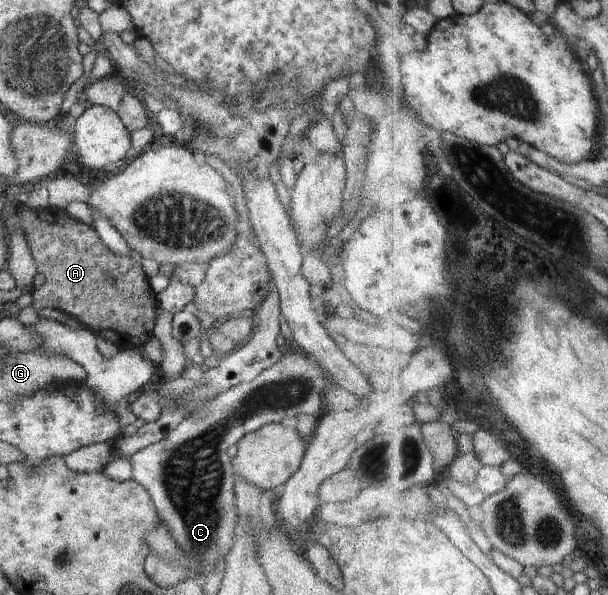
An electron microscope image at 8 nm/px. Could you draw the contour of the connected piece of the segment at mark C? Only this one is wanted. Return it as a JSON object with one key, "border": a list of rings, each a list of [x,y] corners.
{"border":[[[289,353],[289,355],[281,357],[275,365],[262,371],[253,381],[249,383],[240,383],[238,386],[229,389],[229,391],[218,395],[215,399],[205,402],[204,406],[201,406],[198,410],[189,414],[173,431],[170,431],[165,439],[134,453],[128,459],[132,467],[132,478],[147,490],[156,512],[158,513],[159,519],[169,528],[174,542],[179,545],[180,548],[183,548],[190,558],[195,558],[198,561],[201,577],[205,578],[209,573],[212,573],[219,558],[225,557],[235,543],[234,531],[238,525],[238,515],[236,511],[236,495],[234,492],[235,469],[233,468],[233,460],[228,456],[229,447],[237,445],[238,441],[244,435],[253,433],[267,424],[279,424],[285,417],[297,417],[297,415],[301,415],[301,413],[309,413],[309,415],[316,417],[316,413],[324,406],[323,395],[325,395],[331,384],[327,373],[324,369],[321,369],[321,366],[314,361],[312,356],[305,357],[305,355],[299,355],[299,353]]]}

